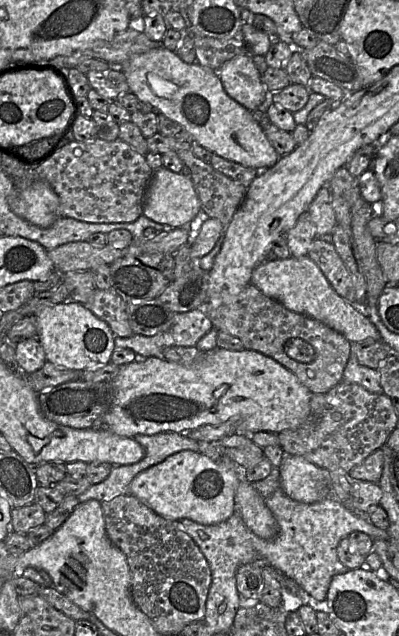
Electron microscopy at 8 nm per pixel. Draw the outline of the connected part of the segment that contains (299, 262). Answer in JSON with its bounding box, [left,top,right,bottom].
[251,256,381,343]

